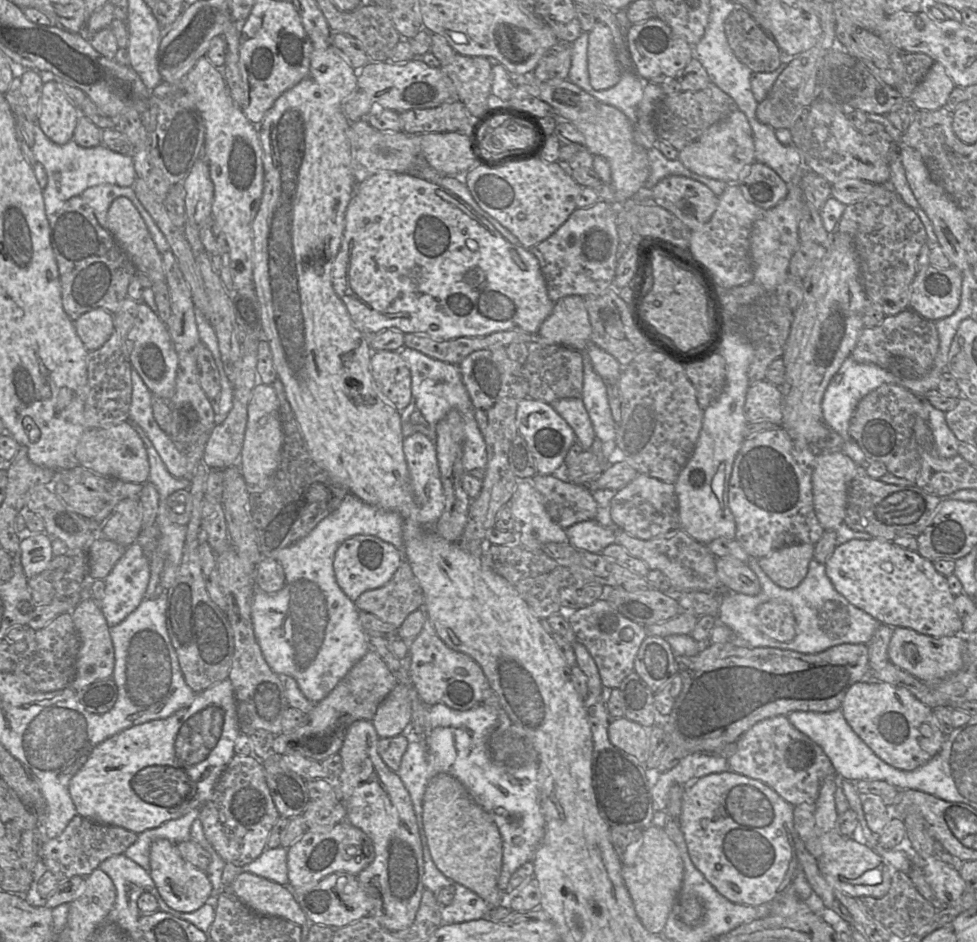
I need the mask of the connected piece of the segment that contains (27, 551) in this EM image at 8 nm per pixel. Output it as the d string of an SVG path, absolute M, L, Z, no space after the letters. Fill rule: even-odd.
M45 533L23 538L20 549L22 566L28 579L43 572L54 557L51 539Z

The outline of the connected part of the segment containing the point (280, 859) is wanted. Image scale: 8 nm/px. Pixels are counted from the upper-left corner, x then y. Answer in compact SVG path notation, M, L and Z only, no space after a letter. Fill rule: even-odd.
M284 847L266 848L257 859L241 866L241 873L253 873L276 883L288 885L287 852L288 848Z

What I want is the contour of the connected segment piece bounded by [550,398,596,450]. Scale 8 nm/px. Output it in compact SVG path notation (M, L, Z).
M563 398L550 403L573 429L582 450L589 450L596 439L592 422L581 398Z

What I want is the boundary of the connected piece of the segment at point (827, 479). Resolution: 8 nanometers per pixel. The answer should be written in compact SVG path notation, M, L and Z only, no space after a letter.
M843 451L816 452L812 474L812 493L814 511L825 531L835 531L844 523L848 485L855 476L858 465Z

